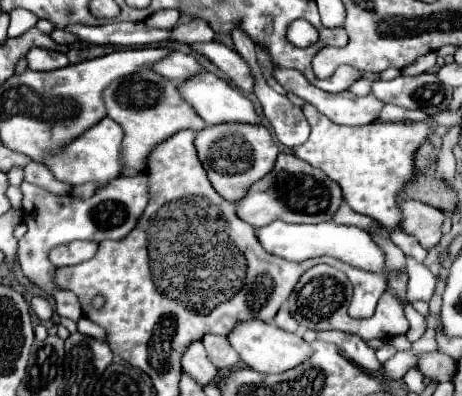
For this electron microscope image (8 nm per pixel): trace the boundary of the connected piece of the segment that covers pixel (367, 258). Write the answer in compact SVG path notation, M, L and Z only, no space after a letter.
M333 220L321 222L321 224L287 224L287 222L273 222L271 226L263 226L257 230L259 240L263 248L275 256L287 258L287 260L307 260L307 258L317 258L317 256L331 256L337 258L353 268L365 270L365 272L375 272L385 276L385 254L383 250L371 240L371 236L357 228L357 226L345 226L337 224Z

